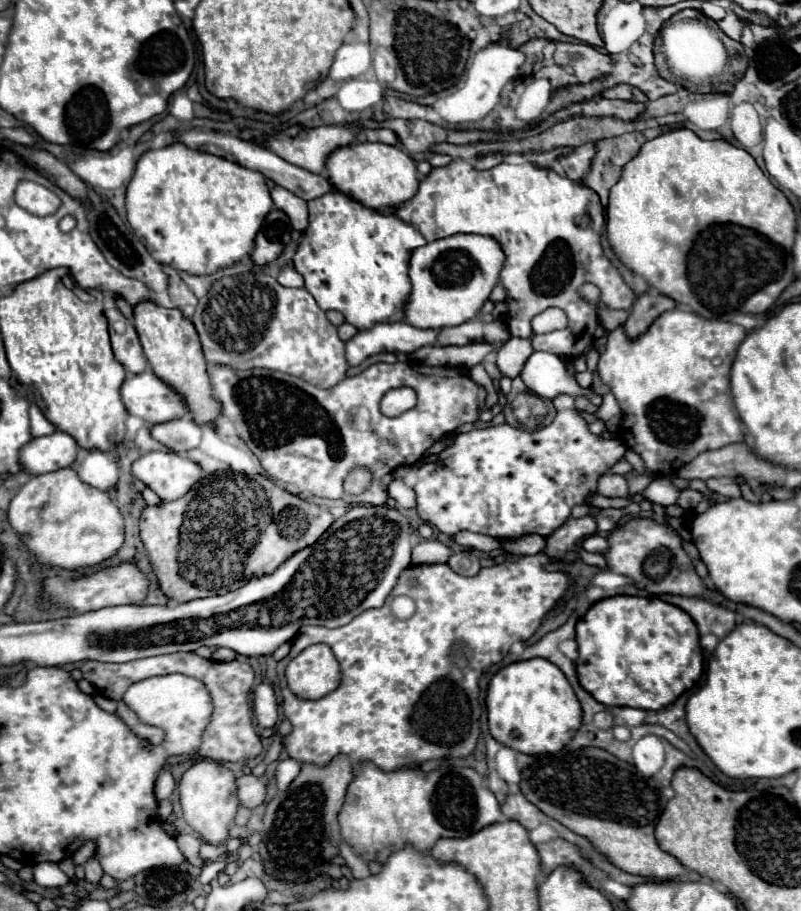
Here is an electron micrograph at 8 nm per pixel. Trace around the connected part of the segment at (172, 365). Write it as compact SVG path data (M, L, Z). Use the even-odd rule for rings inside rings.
M139 303L133 315L135 315L135 321L133 321L135 329L139 333L145 357L153 373L159 379L165 379L165 383L169 383L169 387L173 387L185 399L191 419L197 425L213 427L213 423L221 415L221 403L213 397L209 373L207 373L207 361L203 357L195 327L189 321L185 321L177 309L157 307L153 303Z

